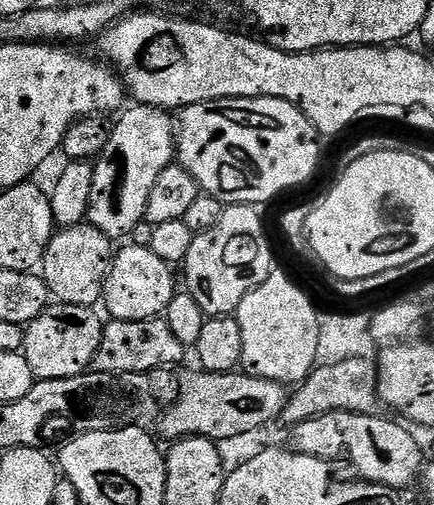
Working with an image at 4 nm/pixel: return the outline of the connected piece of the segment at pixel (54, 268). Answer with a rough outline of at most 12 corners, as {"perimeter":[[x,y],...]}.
{"perimeter":[[94,225],[59,228],[40,275],[64,305],[101,302],[115,252]]}

